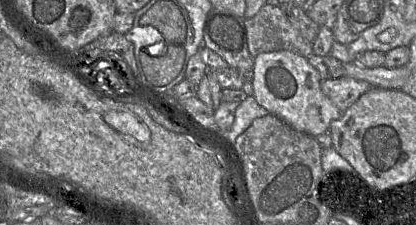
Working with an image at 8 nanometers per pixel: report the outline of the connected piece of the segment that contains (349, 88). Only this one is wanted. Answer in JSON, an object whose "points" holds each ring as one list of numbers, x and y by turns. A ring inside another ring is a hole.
{"points":[[352,77,322,80,321,90,342,112,351,106,362,94,374,87,371,83]]}

